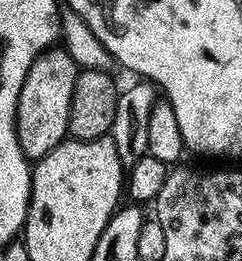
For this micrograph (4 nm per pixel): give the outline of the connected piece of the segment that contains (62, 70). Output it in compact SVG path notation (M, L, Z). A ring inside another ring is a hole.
M64 47L44 50L28 69L22 83L22 91L16 104L16 134L25 157L39 159L55 145L68 137L70 95L74 95L74 83L78 68Z

